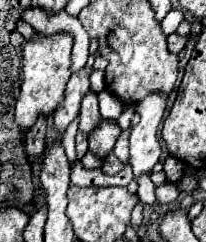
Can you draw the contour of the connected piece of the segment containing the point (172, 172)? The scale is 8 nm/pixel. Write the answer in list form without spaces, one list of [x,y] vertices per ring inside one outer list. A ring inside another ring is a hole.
[[[167,157],[167,161],[163,163],[163,171],[167,175],[167,181],[171,183],[179,183],[183,179],[183,169],[185,169],[185,163],[175,157]]]

